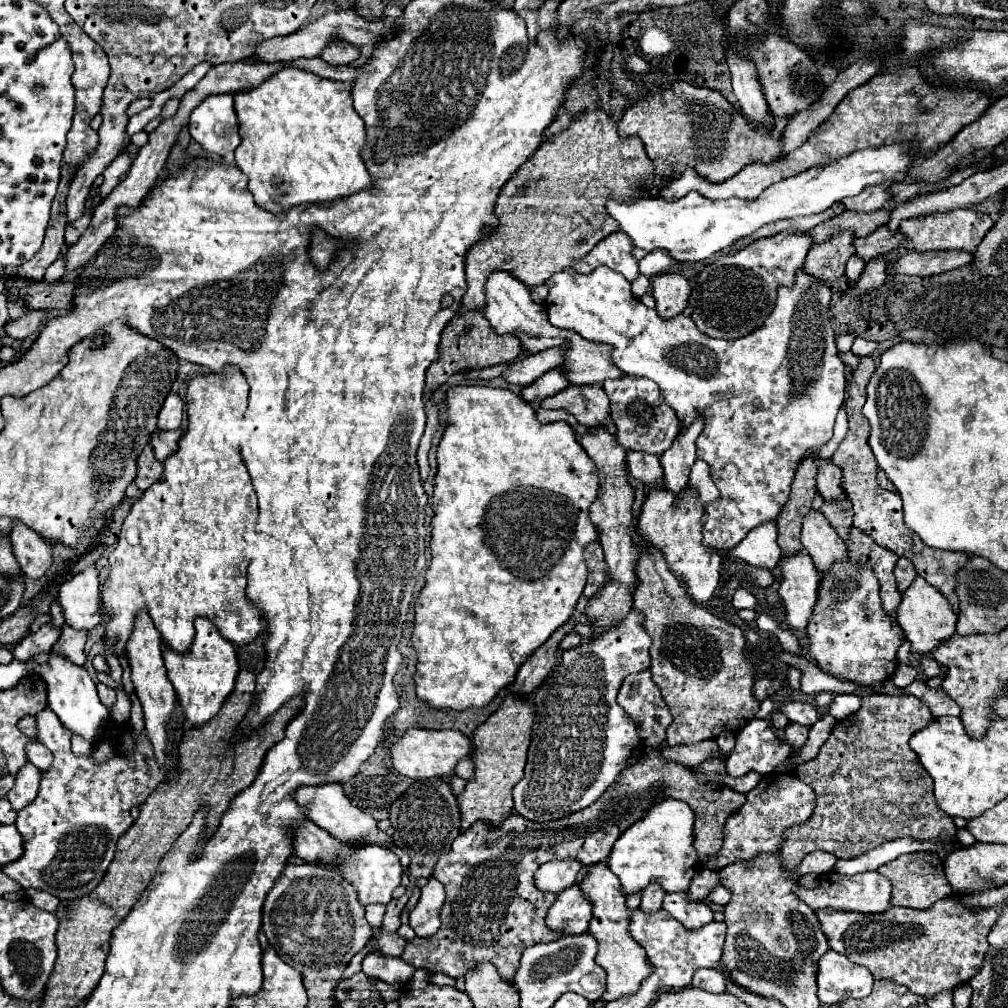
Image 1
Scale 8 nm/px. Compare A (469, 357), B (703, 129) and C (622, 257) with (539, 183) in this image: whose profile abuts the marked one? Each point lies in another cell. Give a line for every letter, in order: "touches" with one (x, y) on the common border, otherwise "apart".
A: touches (469, 311)
B: touches (641, 140)
C: touches (594, 246)

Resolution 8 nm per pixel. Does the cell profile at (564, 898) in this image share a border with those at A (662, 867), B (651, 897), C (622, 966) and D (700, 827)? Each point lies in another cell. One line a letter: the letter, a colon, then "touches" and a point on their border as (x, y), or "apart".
A: apart
B: apart
C: touches (589, 902)
D: touches (545, 918)

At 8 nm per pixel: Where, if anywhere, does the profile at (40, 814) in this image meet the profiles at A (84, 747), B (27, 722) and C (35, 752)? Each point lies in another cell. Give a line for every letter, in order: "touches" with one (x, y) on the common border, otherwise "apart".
A: touches (73, 751)
B: touches (35, 727)
C: touches (49, 750)

